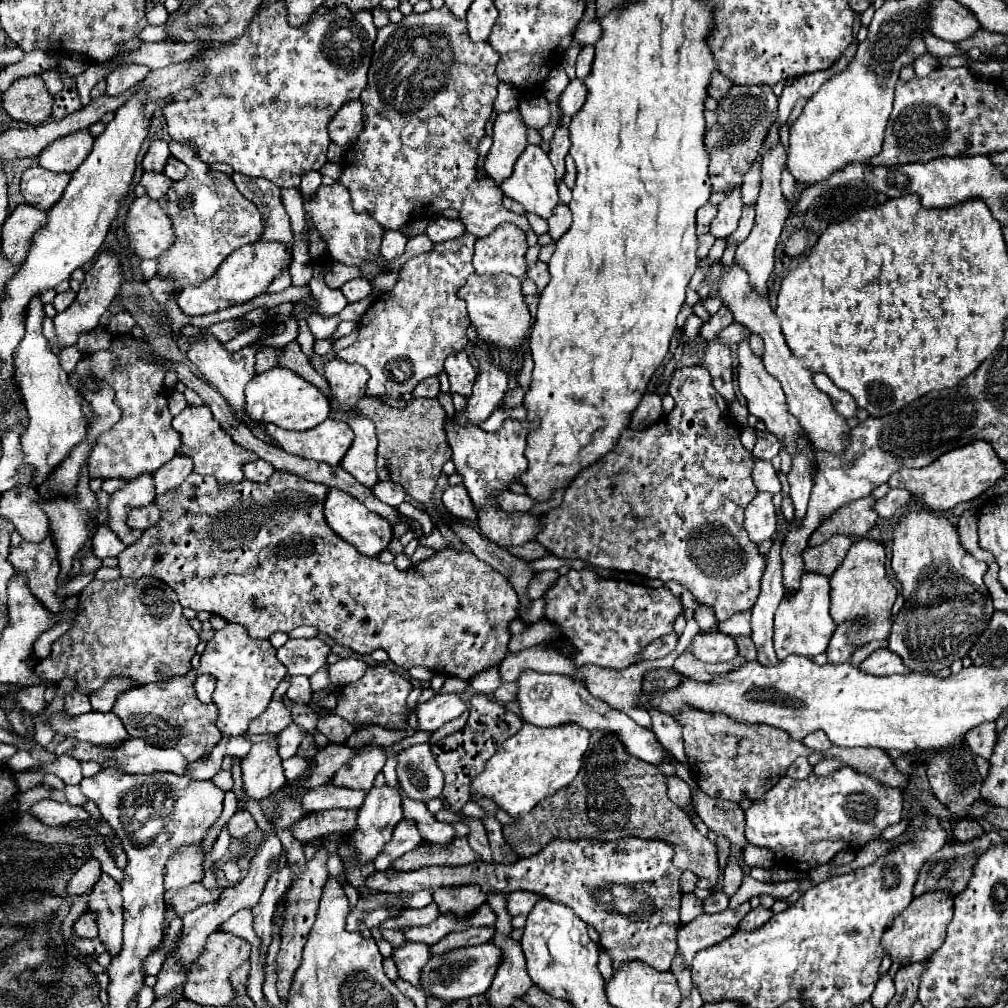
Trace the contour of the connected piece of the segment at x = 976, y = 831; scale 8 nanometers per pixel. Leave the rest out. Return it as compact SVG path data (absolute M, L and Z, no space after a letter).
M968 819L968 821L962 821L962 823L954 825L954 839L958 843L974 841L974 839L980 839L982 835L986 835L986 831L980 823L976 823L976 819Z

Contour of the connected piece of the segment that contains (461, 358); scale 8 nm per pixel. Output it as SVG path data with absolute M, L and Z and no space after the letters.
M458 351L458 353L450 355L446 359L444 367L446 367L448 379L450 379L450 391L468 397L472 393L472 385L474 385L474 379L478 375L478 369L472 367L472 363L468 359L468 353Z

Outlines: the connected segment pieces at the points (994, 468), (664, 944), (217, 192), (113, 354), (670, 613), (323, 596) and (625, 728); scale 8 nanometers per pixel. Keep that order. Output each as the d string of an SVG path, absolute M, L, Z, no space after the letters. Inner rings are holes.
M976 441L966 447L944 453L934 463L922 469L902 469L896 471L888 485L892 489L906 489L916 499L920 499L932 511L948 511L958 503L972 501L982 495L990 485L994 485L1004 473L1004 463L998 459L994 449L986 441Z
M640 837L614 839L606 843L598 843L598 839L552 839L538 855L518 859L510 865L500 863L468 863L462 867L422 867L416 871L382 871L372 873L366 879L366 889L370 891L386 891L386 893L414 893L414 891L434 891L438 887L452 885L468 885L478 883L484 893L512 893L512 891L532 891L544 895L556 903L570 907L584 923L592 925L600 933L600 945L608 949L614 961L614 969L618 969L628 959L640 959L652 965L658 971L668 971L676 953L676 931L680 927L680 885L678 879L682 869L672 865L672 847L664 841L650 841ZM494 875L494 885L490 885L488 877Z
M170 141L170 151L176 159L186 163L188 173L186 179L176 181L174 187L170 187L170 193L158 199L174 227L174 243L170 245L170 251L158 257L158 275L172 279L176 293L180 293L186 285L198 285L210 279L238 245L256 243L264 231L264 217L252 201L240 195L232 177L202 163L194 147Z
M132 333L112 339L108 351L96 351L84 355L76 369L70 373L70 385L82 395L82 407L86 423L94 421L94 411L90 403L84 401L82 389L98 389L98 383L106 383L116 393L116 405L122 411L122 419L106 433L96 439L92 453L88 457L90 477L96 479L132 479L140 473L154 473L158 467L168 463L178 447L180 435L172 429L172 415L168 411L168 391L164 387L164 375L168 367L162 363L158 353L150 353L152 347L144 339L136 339Z
M570 569L566 575L556 579L544 599L546 619L556 623L568 645L578 651L574 661L578 665L594 663L612 669L632 665L642 647L666 633L672 633L676 617L684 611L680 597L674 597L664 587L652 589L628 581L602 579L590 569Z
M274 471L274 475L266 483L254 483L254 481L244 479L242 483L230 483L230 487L218 487L214 477L190 473L178 487L174 487L174 491L166 491L166 495L158 495L154 499L156 507L162 511L160 521L154 527L144 531L144 537L142 537L144 541L132 543L130 547L126 547L118 555L120 573L122 573L122 577L134 577L134 579L144 577L144 575L156 577L156 579L168 583L176 591L182 607L190 607L194 611L210 611L210 613L216 613L230 623L240 623L248 629L250 637L254 637L254 639L268 639L276 631L290 633L292 629L296 629L300 625L314 625L322 633L328 633L334 641L338 641L338 643L342 643L342 645L346 645L358 653L370 655L374 649L384 649L388 653L388 657L398 667L404 667L404 669L420 665L420 667L426 667L426 669L436 671L436 673L454 675L460 679L472 679L476 673L480 673L488 667L496 667L500 663L500 655L506 655L506 649L508 649L510 621L514 621L518 617L516 593L510 587L508 579L498 575L498 571L494 571L488 563L482 563L480 559L476 559L472 555L472 551L460 551L456 547L444 547L444 549L436 551L436 555L432 555L430 559L424 559L406 571L398 571L392 563L384 565L374 557L364 557L326 525L324 513L322 513L326 493L328 493L326 485L306 481L306 479L292 475L288 471Z
M524 669L516 683L518 683L516 699L520 703L520 713L522 713L522 719L526 723L540 725L540 727L554 727L554 725L562 725L562 723L578 723L588 731L592 731L592 729L612 731L612 733L620 735L620 741L626 745L626 751L630 755L642 759L646 763L652 763L652 765L666 761L664 749L662 749L662 745L658 743L658 739L652 731L636 725L622 711L616 711L608 703L592 697L584 683L578 683L572 677L566 677L566 675L546 675L546 673L538 673L538 671L532 671L532 669Z

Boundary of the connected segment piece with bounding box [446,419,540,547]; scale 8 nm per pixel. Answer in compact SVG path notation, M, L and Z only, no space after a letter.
M450 419L446 421L446 433L448 443L452 447L452 461L456 465L456 471L464 479L464 487L468 489L468 495L472 497L474 509L478 513L478 527L484 537L494 541L502 547L518 547L522 543L534 541L534 535L538 535L538 515L532 515L530 511L504 511L498 507L496 495L502 491L508 491L508 485L518 479L527 470L528 459L524 457L526 449L526 435L538 427L538 421L516 421L506 419L502 427L494 433L482 431L476 425L454 425Z

